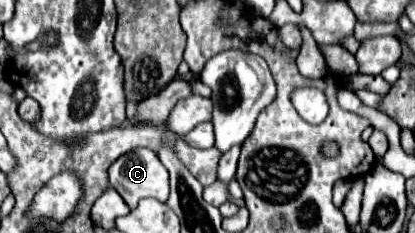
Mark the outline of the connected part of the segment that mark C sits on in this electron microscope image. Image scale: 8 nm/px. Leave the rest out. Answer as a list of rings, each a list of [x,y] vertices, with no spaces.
[[[136,148],[120,156],[110,166],[108,176],[112,188],[130,208],[136,208],[138,202],[146,196],[160,202],[168,200],[168,170],[148,148]]]

